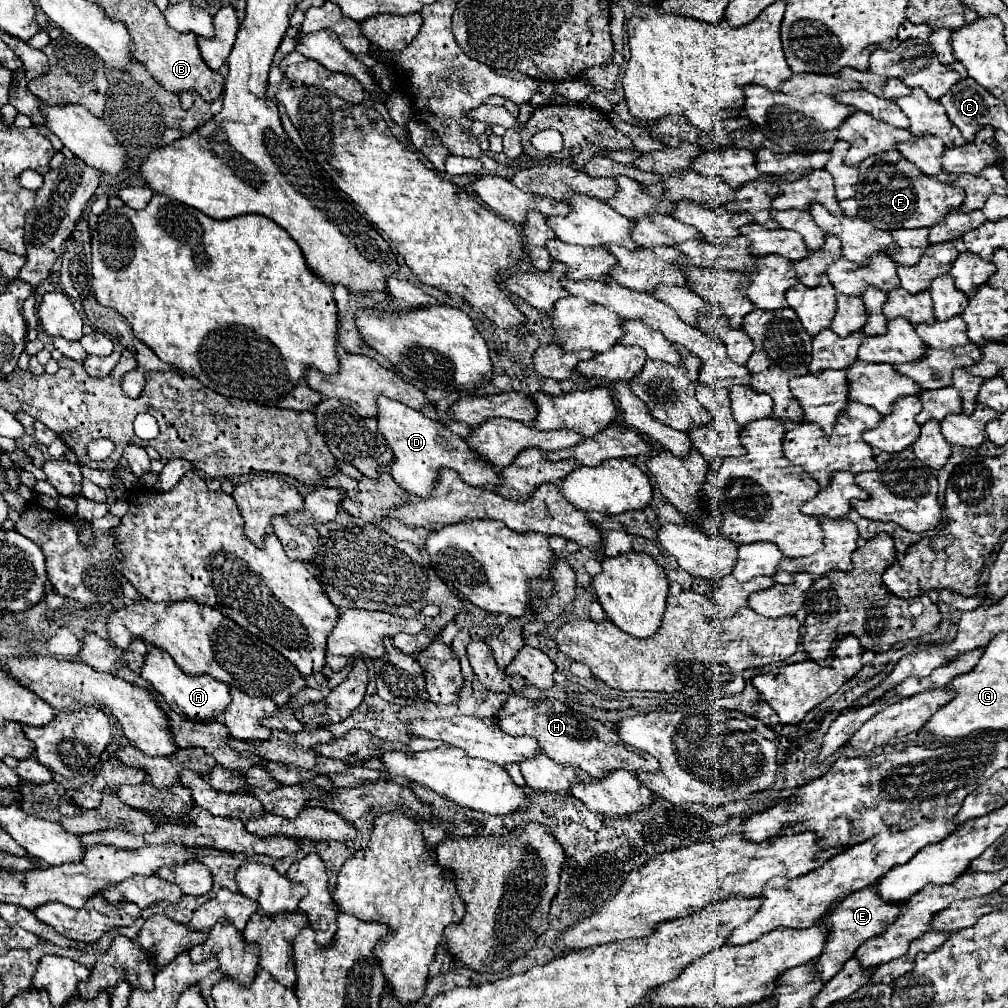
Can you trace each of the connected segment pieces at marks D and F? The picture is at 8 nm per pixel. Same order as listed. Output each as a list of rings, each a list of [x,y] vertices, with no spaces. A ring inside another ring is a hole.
[[[389,398],[377,400],[377,424],[379,424],[379,434],[387,440],[389,448],[395,454],[395,460],[389,468],[389,474],[393,480],[407,492],[415,496],[429,496],[431,488],[437,480],[437,472],[441,466],[447,466],[459,474],[459,478],[471,486],[491,486],[499,482],[499,474],[483,460],[479,460],[469,446],[465,444],[463,438],[453,434],[447,426],[443,426],[437,420],[431,420],[423,416],[421,412]]]
[[[869,156],[863,164],[859,164],[859,184],[857,184],[857,190],[855,190],[855,200],[859,202],[859,216],[863,216],[863,220],[871,220],[881,230],[933,226],[947,212],[959,208],[963,198],[965,196],[963,196],[961,188],[955,188],[953,184],[943,184],[941,180],[935,180],[935,178],[919,172],[919,168],[913,168],[911,162],[909,162],[907,170],[903,170],[899,160],[897,162],[883,162],[881,156]]]

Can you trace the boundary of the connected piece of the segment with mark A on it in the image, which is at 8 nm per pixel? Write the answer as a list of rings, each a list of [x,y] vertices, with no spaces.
[[[149,646],[147,656],[145,656],[145,664],[141,668],[141,678],[147,680],[173,706],[175,712],[179,712],[181,716],[187,716],[191,720],[211,720],[217,712],[225,710],[225,706],[231,702],[231,694],[229,694],[227,684],[223,684],[207,674],[201,674],[201,676],[185,674],[175,664],[175,660],[167,652],[163,652],[163,648]]]

